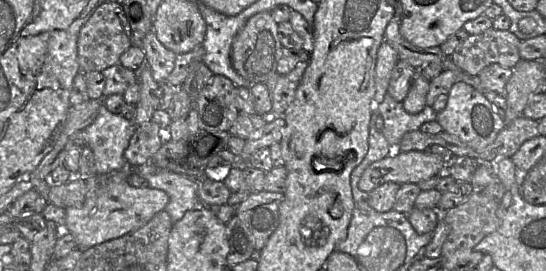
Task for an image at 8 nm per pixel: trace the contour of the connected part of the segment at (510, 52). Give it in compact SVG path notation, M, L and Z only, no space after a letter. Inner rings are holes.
M490 28L480 34L469 35L450 58L460 70L471 76L478 76L491 64L513 69L522 60L520 42L509 30Z

